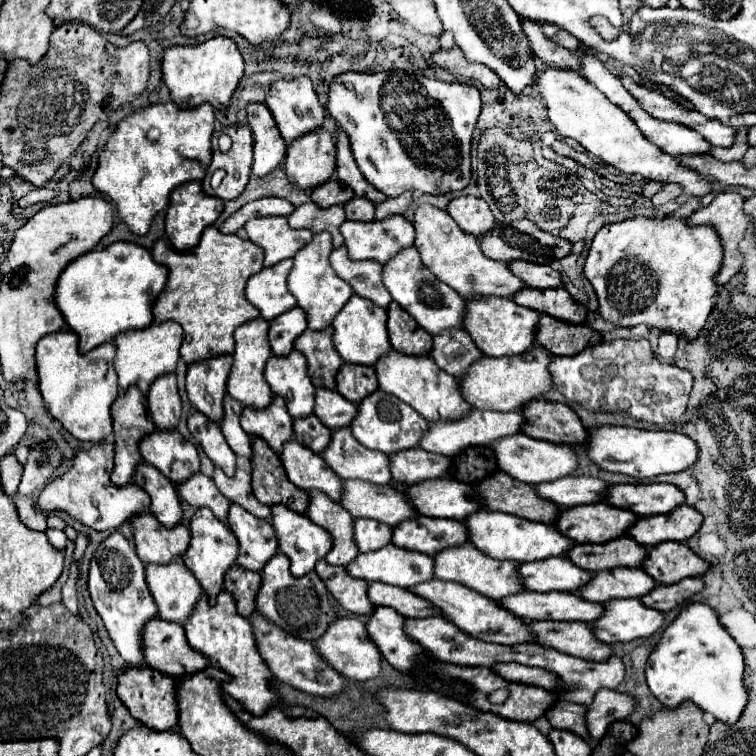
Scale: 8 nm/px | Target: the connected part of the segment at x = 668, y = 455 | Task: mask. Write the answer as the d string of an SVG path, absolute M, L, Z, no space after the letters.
M598 426L590 430L588 456L608 472L622 472L634 478L652 478L658 474L674 474L692 468L698 460L698 444L680 432L638 430L624 426Z

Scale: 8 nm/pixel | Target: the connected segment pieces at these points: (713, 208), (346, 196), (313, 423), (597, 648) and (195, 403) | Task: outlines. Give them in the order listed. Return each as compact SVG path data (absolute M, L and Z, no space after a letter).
M734 192L718 194L710 206L698 208L686 222L690 226L698 224L712 224L716 232L720 234L722 246L724 246L724 262L720 268L720 274L716 276L716 282L726 286L734 274L740 272L744 256L738 250L740 240L744 238L746 228L752 224L752 218L744 214L742 210L744 198Z
M330 178L328 182L324 182L320 188L310 192L310 200L320 206L320 208L330 208L330 206L344 206L348 200L354 198L354 192L342 184L336 178Z
M314 414L308 418L294 420L294 434L302 446L314 450L316 454L322 452L332 440L330 428L326 428Z
M532 622L530 630L538 636L540 644L576 658L604 662L614 654L612 646L600 644L584 622Z
M220 356L218 360L204 360L190 364L186 372L186 392L192 408L204 414L208 420L220 424L224 418L226 380L230 374L232 356Z

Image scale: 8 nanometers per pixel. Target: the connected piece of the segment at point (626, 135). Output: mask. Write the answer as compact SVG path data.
M544 64L544 70L536 70L534 82L530 86L536 88L546 102L548 118L556 126L556 132L560 136L578 140L588 152L602 158L604 162L616 166L626 174L638 174L648 180L678 182L682 186L678 202L686 202L690 196L702 198L710 192L710 184L706 178L698 176L694 170L680 166L676 158L664 154L660 148L648 142L646 136L636 128L634 120L622 108L616 108L616 104L612 104L604 94L596 92L596 88L576 70Z

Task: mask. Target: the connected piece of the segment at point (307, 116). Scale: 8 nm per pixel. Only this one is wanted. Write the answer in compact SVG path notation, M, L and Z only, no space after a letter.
M298 76L294 80L274 82L272 88L266 94L266 106L270 108L286 144L292 144L300 136L306 136L306 134L312 134L312 132L320 130L324 120L326 120L326 108L320 104L318 94L314 92L312 82L310 82L308 76Z

